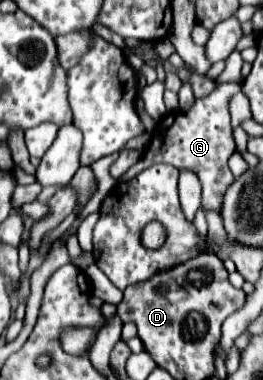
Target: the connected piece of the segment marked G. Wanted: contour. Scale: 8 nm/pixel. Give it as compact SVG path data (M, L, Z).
M217 82L217 88L203 96L197 98L195 104L191 106L189 112L171 112L167 114L161 122L155 124L155 130L151 134L151 142L145 148L141 160L133 164L121 180L131 180L139 172L143 172L151 164L171 164L175 168L189 168L195 170L197 176L201 178L203 184L203 210L221 210L221 198L233 182L233 174L227 166L229 156L235 152L235 142L231 134L231 118L229 118L229 98L241 90L241 84L237 82Z

